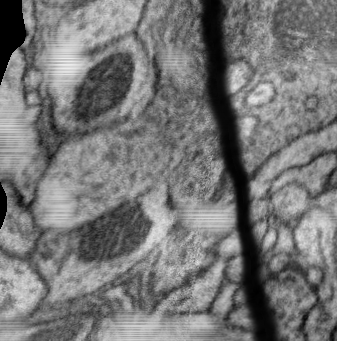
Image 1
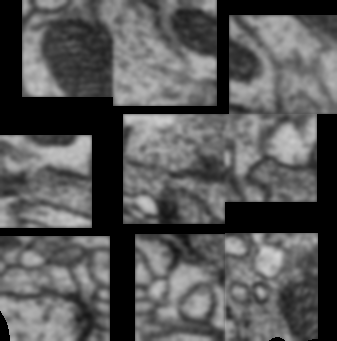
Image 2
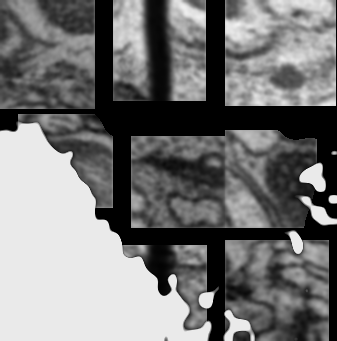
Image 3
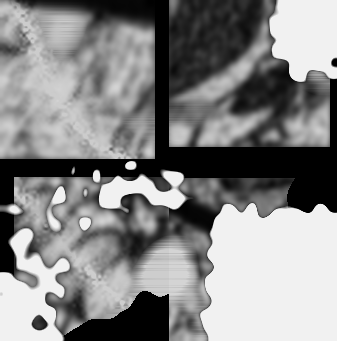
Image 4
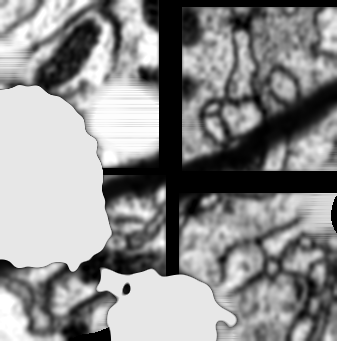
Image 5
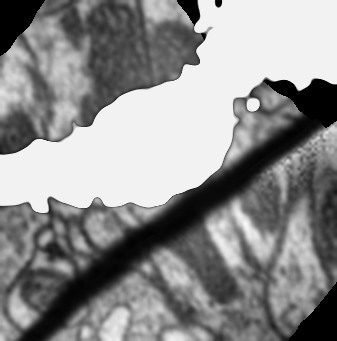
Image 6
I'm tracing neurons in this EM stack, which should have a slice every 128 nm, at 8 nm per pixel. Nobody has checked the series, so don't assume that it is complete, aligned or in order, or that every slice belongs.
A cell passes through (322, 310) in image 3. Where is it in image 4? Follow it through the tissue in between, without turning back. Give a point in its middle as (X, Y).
(183, 339)

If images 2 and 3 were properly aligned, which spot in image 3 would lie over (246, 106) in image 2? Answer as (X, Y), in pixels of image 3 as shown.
(185, 20)

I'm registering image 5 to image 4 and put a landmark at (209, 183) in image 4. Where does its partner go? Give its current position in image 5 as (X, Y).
(308, 23)

